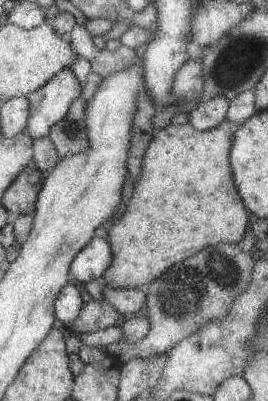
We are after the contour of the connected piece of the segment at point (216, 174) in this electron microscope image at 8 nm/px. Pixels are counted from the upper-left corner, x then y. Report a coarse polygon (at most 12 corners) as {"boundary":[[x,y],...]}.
{"boundary":[[239,124],[155,132],[107,230],[105,288],[145,288],[247,212]]}

